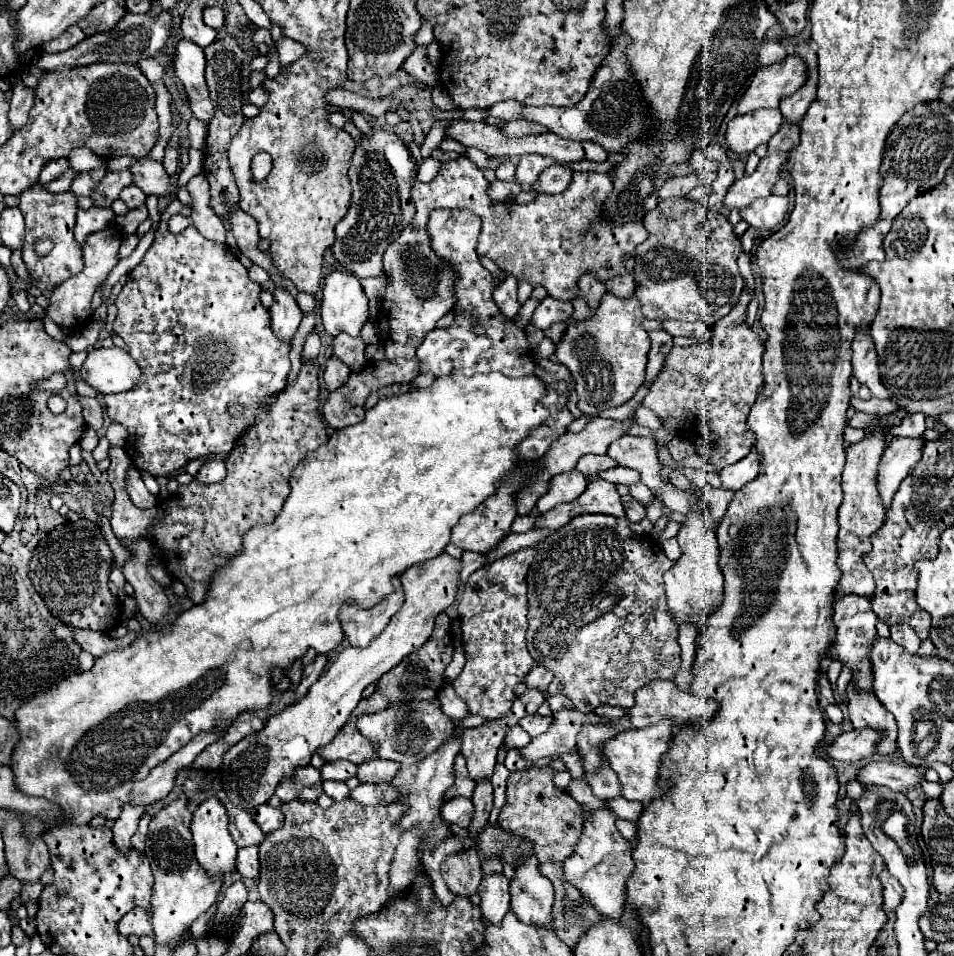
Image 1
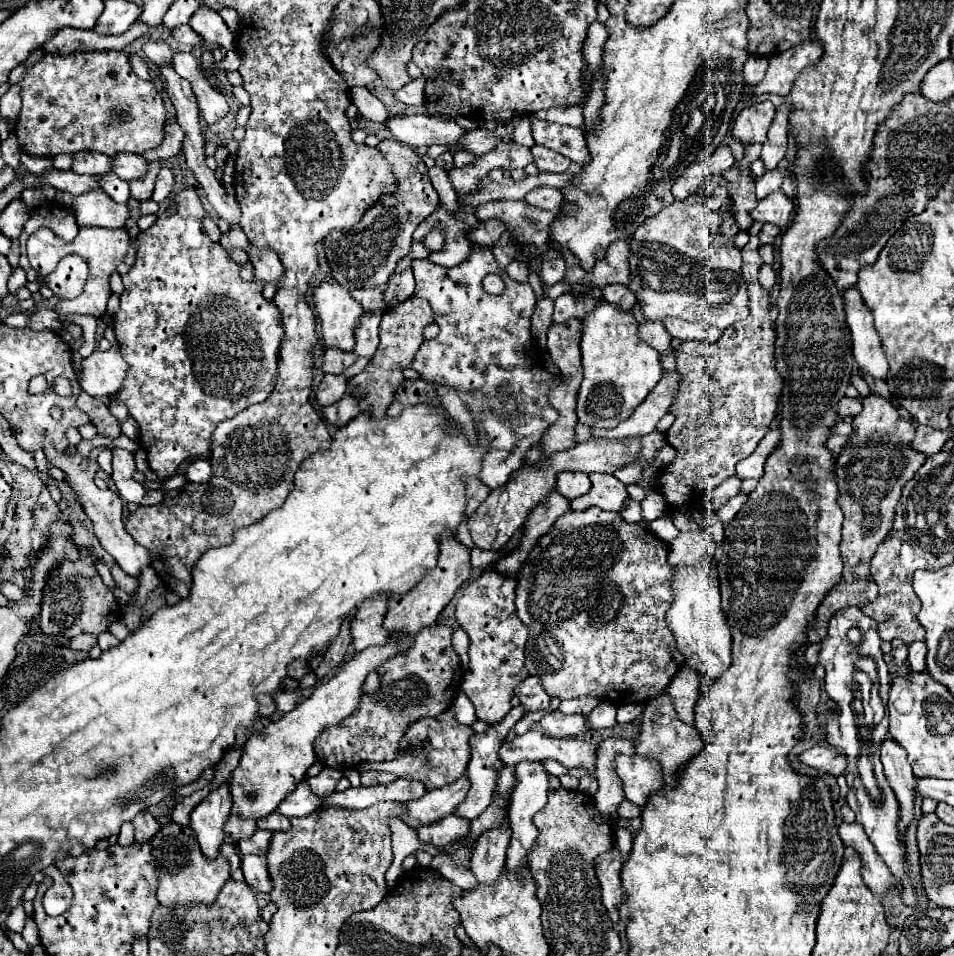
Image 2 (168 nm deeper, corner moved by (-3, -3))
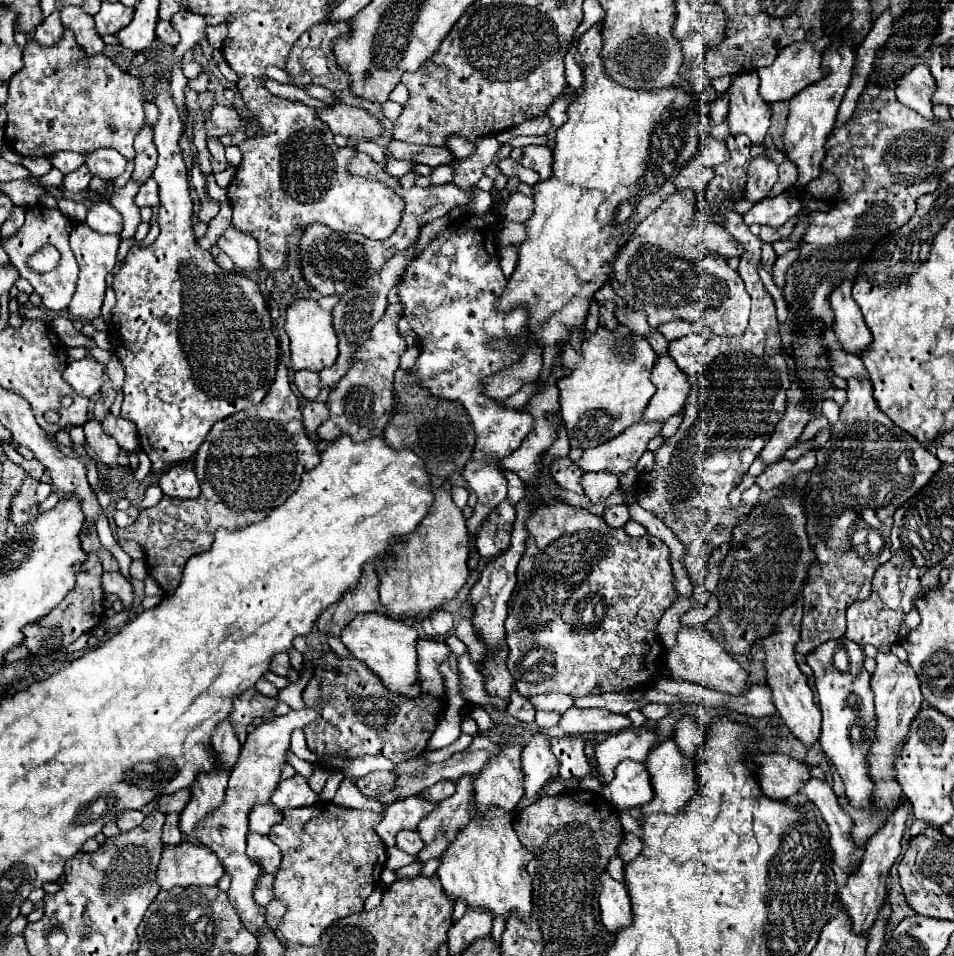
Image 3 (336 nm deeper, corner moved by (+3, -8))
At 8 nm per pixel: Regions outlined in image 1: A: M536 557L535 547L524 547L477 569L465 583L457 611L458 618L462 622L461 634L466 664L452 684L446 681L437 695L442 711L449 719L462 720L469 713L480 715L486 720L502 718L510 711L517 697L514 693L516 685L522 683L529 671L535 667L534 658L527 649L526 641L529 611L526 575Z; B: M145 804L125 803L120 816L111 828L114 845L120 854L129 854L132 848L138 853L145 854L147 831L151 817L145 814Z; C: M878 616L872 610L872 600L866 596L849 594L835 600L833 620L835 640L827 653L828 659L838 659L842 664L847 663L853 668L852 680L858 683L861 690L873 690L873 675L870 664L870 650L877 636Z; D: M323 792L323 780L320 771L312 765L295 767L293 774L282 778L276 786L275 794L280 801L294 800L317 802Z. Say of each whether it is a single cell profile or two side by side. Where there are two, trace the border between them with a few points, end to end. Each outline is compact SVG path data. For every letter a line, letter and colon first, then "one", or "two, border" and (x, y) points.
A: two, border (451, 684), (453, 690), (465, 702), (469, 712)
B: two, border (144, 813), (139, 818), (137, 828), (131, 836), (130, 844), (132, 847)
C: one
D: one

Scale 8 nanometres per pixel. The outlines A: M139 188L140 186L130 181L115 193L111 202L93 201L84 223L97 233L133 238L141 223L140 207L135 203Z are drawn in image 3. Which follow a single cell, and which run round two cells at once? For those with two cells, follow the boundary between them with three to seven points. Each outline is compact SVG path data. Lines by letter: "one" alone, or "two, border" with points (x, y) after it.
A: two, border (111, 202), (123, 219), (120, 234)

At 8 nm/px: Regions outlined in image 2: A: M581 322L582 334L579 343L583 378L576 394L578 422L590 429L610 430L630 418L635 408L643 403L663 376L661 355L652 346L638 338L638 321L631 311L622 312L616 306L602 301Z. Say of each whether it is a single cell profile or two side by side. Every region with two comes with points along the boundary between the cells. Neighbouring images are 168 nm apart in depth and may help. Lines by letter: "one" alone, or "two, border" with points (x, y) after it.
A: one

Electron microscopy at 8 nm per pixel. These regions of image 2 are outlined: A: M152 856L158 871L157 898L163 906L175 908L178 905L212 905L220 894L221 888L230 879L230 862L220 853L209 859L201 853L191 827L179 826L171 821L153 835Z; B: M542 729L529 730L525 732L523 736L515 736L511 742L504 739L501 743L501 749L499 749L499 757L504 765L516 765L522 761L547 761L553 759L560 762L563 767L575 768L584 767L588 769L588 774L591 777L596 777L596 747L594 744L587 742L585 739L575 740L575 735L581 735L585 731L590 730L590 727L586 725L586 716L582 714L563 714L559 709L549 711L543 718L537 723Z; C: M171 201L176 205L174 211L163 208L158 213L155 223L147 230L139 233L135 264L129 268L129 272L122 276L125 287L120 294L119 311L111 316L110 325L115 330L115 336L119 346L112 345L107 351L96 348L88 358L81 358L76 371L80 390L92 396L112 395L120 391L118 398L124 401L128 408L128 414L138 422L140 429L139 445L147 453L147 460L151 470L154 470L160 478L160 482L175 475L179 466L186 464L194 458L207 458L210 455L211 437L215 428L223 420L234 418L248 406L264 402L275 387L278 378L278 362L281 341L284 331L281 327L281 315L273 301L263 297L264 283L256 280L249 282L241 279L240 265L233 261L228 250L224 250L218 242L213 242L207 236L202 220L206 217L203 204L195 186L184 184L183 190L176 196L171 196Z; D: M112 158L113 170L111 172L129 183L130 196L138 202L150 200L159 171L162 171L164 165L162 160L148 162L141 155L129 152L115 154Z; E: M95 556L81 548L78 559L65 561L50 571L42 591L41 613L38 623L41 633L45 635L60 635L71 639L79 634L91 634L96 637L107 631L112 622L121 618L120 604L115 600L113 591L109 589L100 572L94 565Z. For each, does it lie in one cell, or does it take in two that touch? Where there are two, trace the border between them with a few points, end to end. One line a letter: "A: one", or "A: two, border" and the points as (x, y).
A: one
B: two, border (541, 732), (553, 737), (571, 737)
C: two, border (118, 346), (120, 356), (128, 366), (120, 390)
D: two, border (148, 162), (147, 171), (142, 176), (128, 182)
E: one

